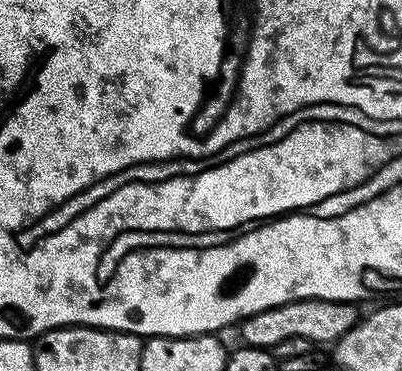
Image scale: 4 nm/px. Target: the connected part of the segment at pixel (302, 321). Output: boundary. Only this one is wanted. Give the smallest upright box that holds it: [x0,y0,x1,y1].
[237,298,361,350]

